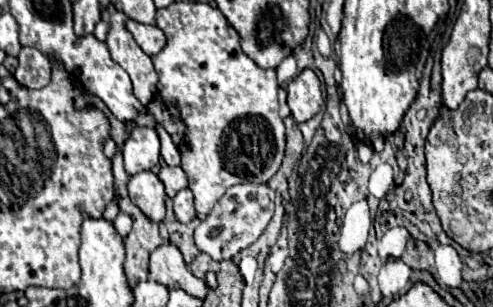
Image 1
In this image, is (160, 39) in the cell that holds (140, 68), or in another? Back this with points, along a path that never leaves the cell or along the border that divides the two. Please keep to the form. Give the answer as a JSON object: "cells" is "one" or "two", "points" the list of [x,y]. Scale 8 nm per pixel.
{"cells":"two","points":[[129,20],[127,22],[128,31],[134,36],[140,49],[146,55],[151,56]]}

